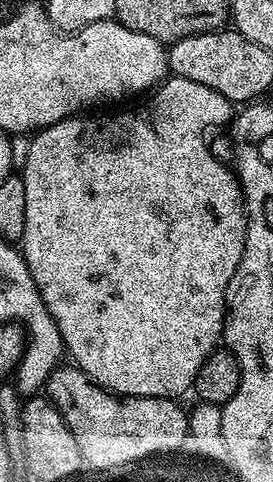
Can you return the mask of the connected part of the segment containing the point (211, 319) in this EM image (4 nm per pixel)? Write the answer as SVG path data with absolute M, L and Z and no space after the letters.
M171 75L165 77L141 101L144 101L141 105L124 109L121 113L100 111L95 115L63 117L58 123L39 130L31 138L33 141L28 145L22 170L26 187L26 227L22 252L30 267L30 275L42 295L42 303L50 311L54 323L58 323L58 331L62 331L67 356L73 357L71 360L75 368L117 397L176 399L179 398L179 393L184 393L187 389L189 392L193 388L202 363L206 363L206 359L221 344L230 279L234 279L234 271L238 271L238 263L244 254L248 211L244 208L244 193L235 172L212 154L212 149L204 138L207 129L212 129L215 125L227 126L231 122L234 116L233 102L227 101L222 95L218 95L218 91L202 83L194 83L194 79Z

